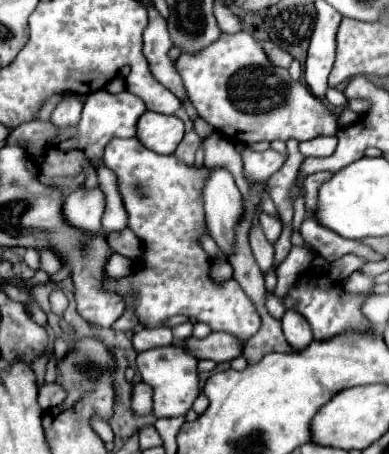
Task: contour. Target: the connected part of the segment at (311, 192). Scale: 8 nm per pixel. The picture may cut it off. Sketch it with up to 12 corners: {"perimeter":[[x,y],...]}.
{"perimeter":[[316,172],[304,180],[306,212],[316,206],[318,188],[330,172]]}

